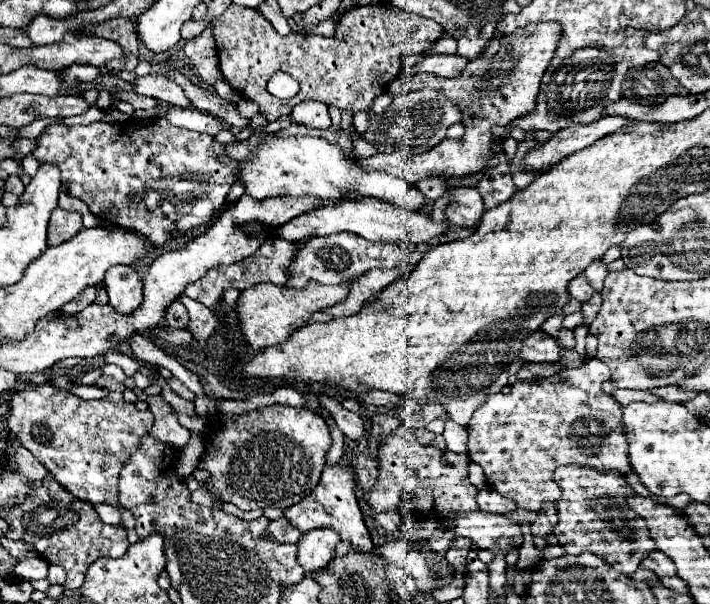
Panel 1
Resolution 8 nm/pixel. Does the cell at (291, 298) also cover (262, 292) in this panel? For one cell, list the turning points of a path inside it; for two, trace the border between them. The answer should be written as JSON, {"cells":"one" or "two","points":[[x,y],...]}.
{"cells":"one","points":[[286,299]]}

